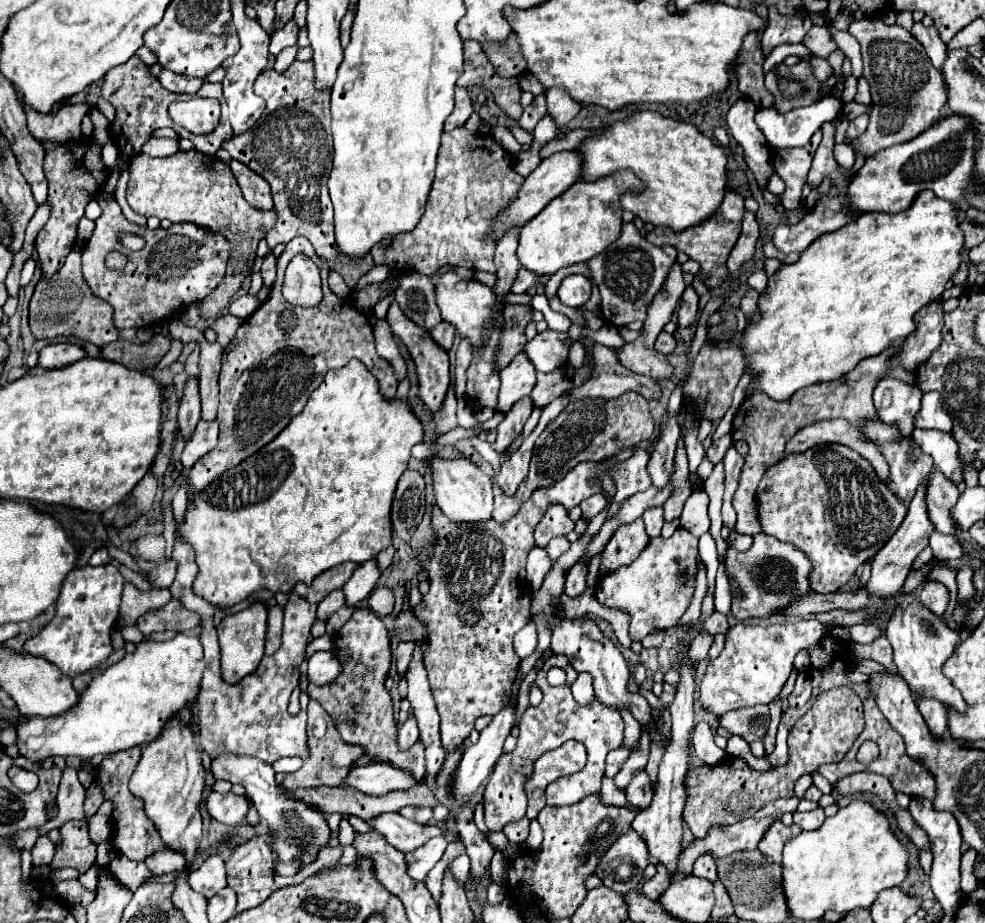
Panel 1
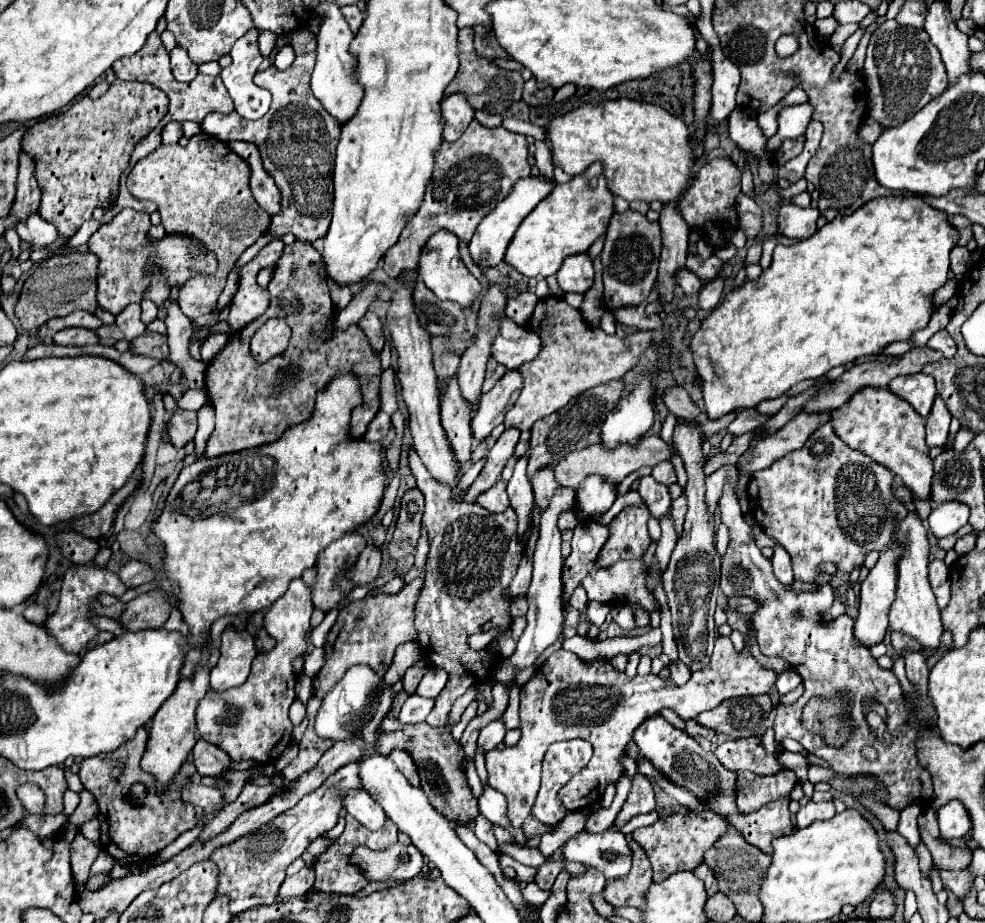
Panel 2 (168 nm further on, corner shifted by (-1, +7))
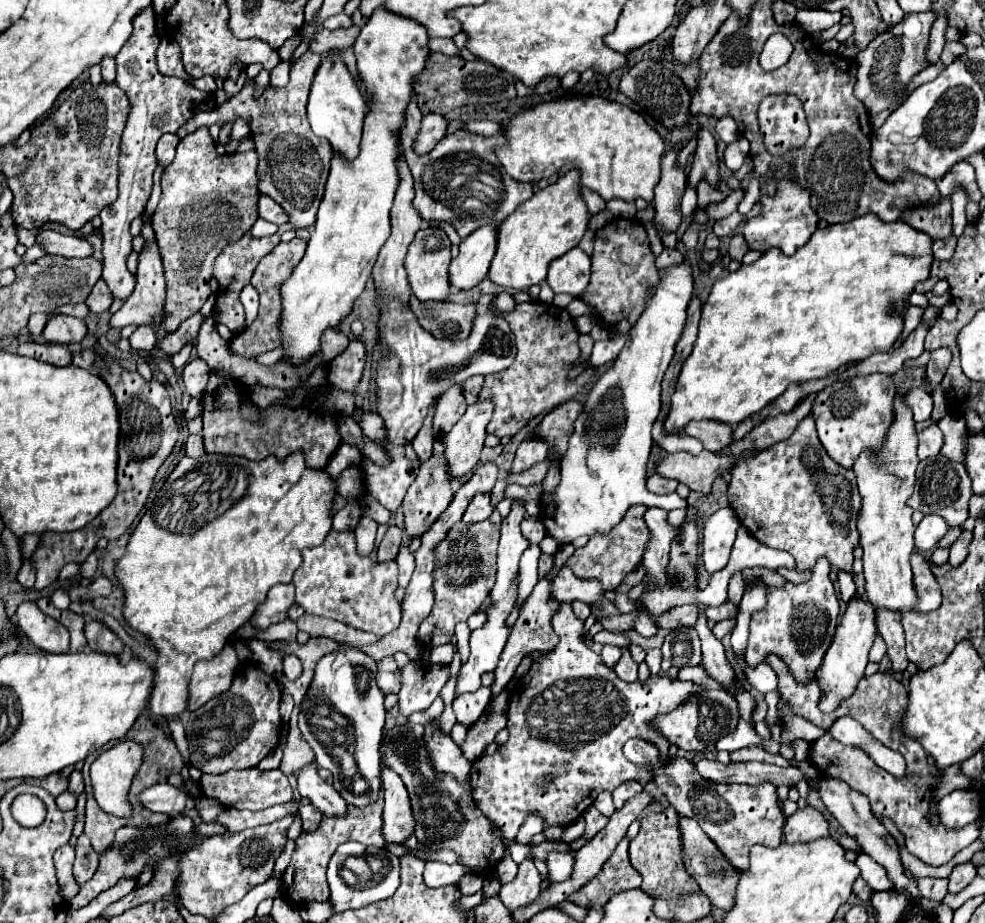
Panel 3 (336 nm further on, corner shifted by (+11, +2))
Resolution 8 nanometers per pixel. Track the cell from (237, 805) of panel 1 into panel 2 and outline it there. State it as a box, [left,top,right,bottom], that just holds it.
[181,782,223,808]

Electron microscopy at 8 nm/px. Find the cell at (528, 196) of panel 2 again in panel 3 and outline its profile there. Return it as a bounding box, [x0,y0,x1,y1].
[449,225,497,289]

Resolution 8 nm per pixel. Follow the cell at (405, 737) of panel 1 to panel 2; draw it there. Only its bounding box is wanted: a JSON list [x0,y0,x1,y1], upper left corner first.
[399,694,435,724]

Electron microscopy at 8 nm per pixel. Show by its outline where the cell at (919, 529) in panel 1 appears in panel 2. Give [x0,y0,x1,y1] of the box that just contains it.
[853,548,897,648]

